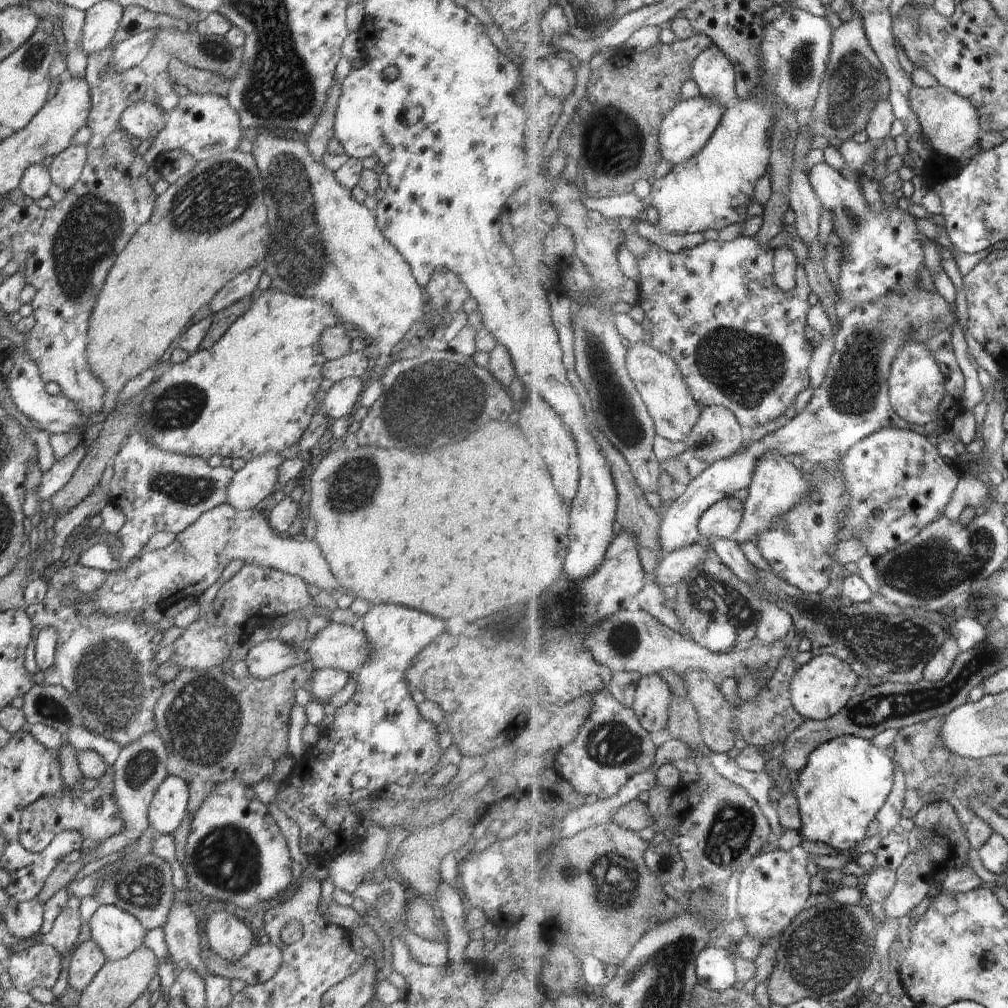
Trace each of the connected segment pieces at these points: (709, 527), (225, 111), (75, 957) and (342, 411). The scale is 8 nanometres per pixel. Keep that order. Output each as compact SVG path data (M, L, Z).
M735 497L717 502L701 518L700 530L704 538L726 537L732 539L738 532L745 515L745 503Z
M189 93L179 96L177 105L166 112L164 128L155 136L152 145L142 156L151 165L161 153L174 149L185 150L197 161L205 161L220 153L237 148L242 139L238 113L228 104L227 97L214 93Z
M92 939L80 944L74 950L68 966L69 987L81 993L106 961L105 954Z
M348 377L335 382L324 396L323 411L331 418L350 418L359 406L364 388L364 378Z

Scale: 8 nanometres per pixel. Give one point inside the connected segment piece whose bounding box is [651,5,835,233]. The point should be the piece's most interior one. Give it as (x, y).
(713, 190)

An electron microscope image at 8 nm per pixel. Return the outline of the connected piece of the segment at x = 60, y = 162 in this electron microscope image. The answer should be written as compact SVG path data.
M71 144L57 154L49 165L51 181L62 190L69 191L82 174L88 153L85 145Z

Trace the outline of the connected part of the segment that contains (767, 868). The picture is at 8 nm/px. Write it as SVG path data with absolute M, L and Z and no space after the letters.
M774 849L756 858L740 874L738 911L744 917L748 932L766 942L773 940L801 916L812 896L812 878L808 866L798 862L790 851Z

